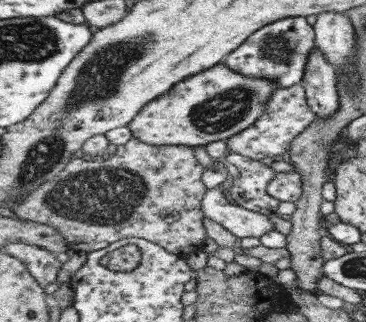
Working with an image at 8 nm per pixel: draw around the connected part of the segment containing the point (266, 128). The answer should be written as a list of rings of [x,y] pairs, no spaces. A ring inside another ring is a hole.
[[[302,83],[294,87],[278,88],[270,96],[269,101],[266,103],[264,114],[259,121],[248,127],[247,130],[227,139],[230,153],[242,154],[257,160],[284,155],[292,147],[292,141],[298,135],[304,134],[304,131],[307,131],[308,127],[318,118],[318,115],[312,112],[307,98],[307,91]]]

